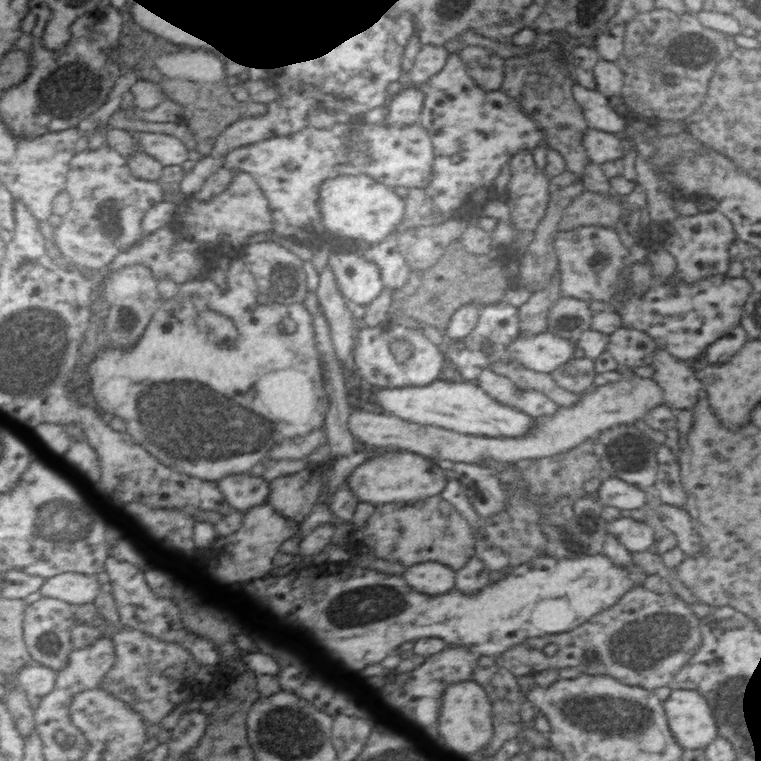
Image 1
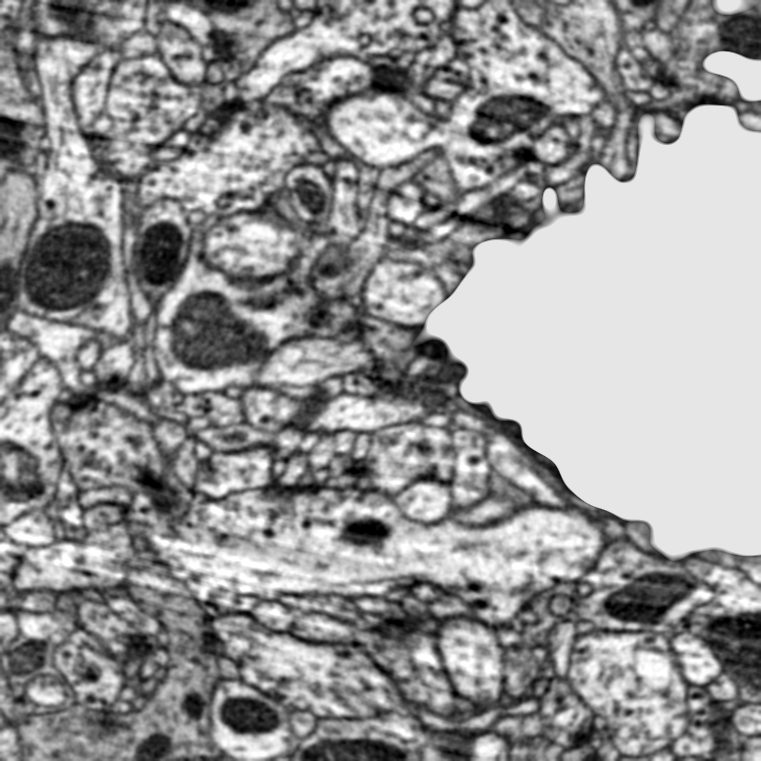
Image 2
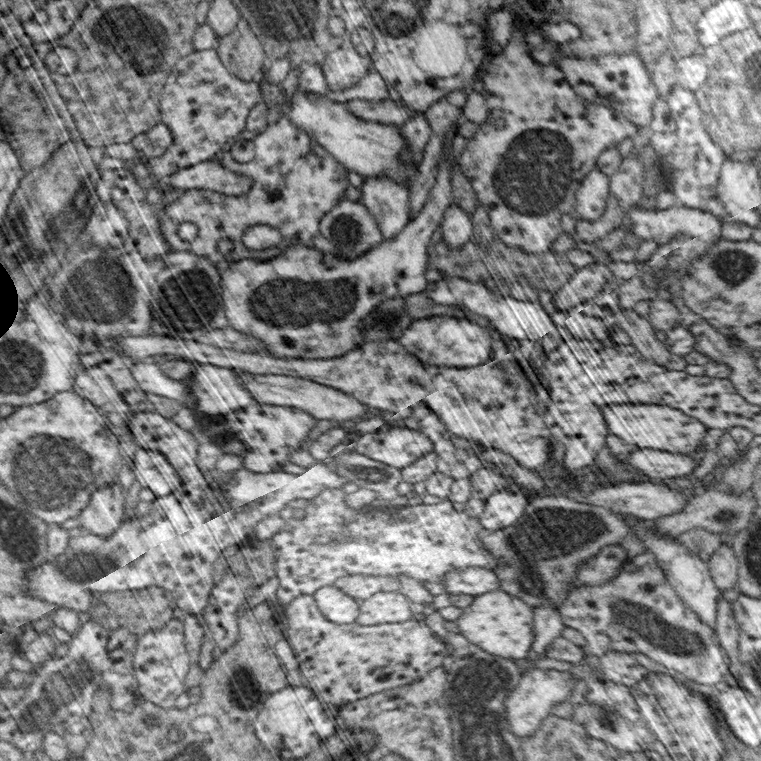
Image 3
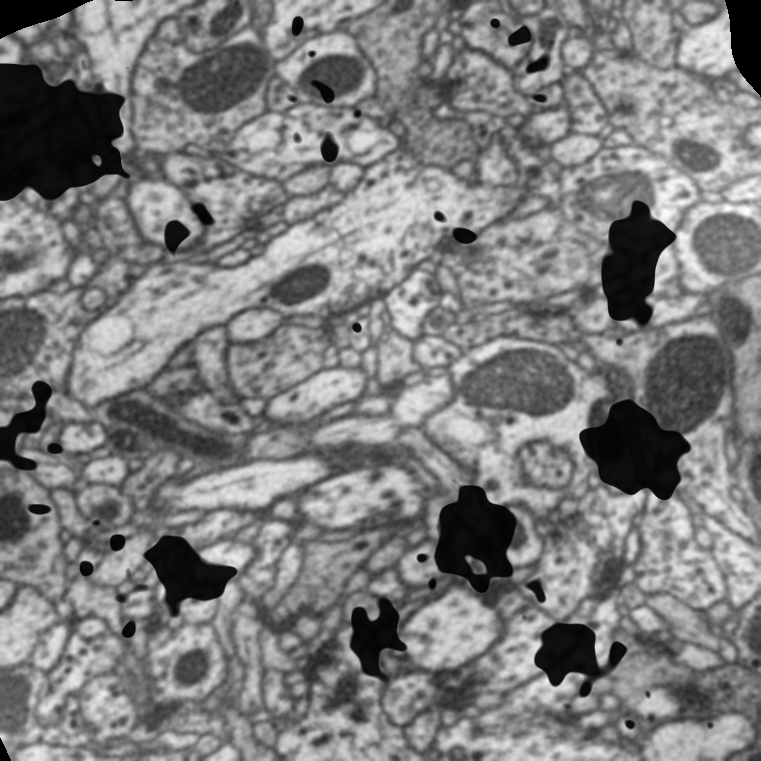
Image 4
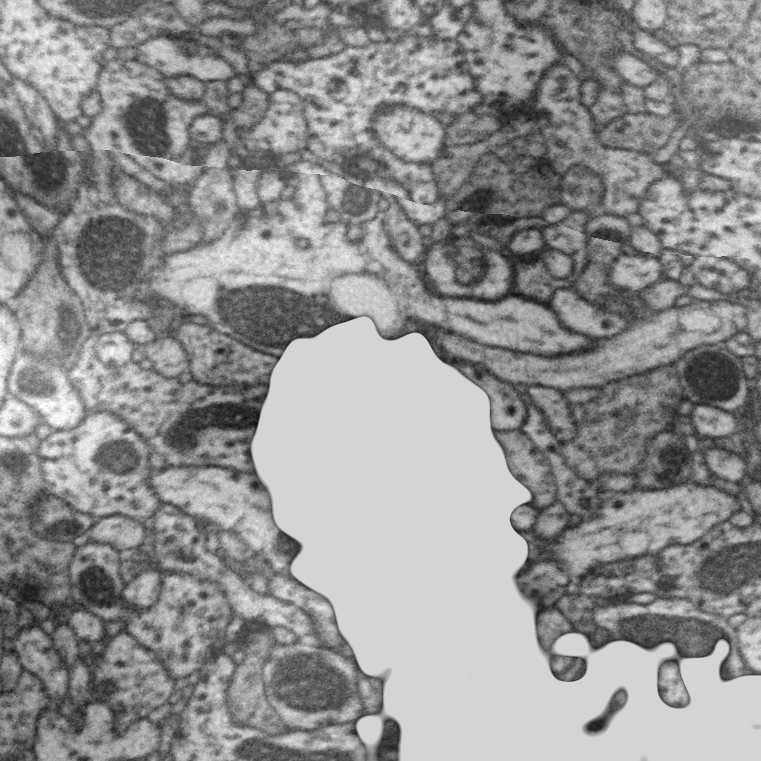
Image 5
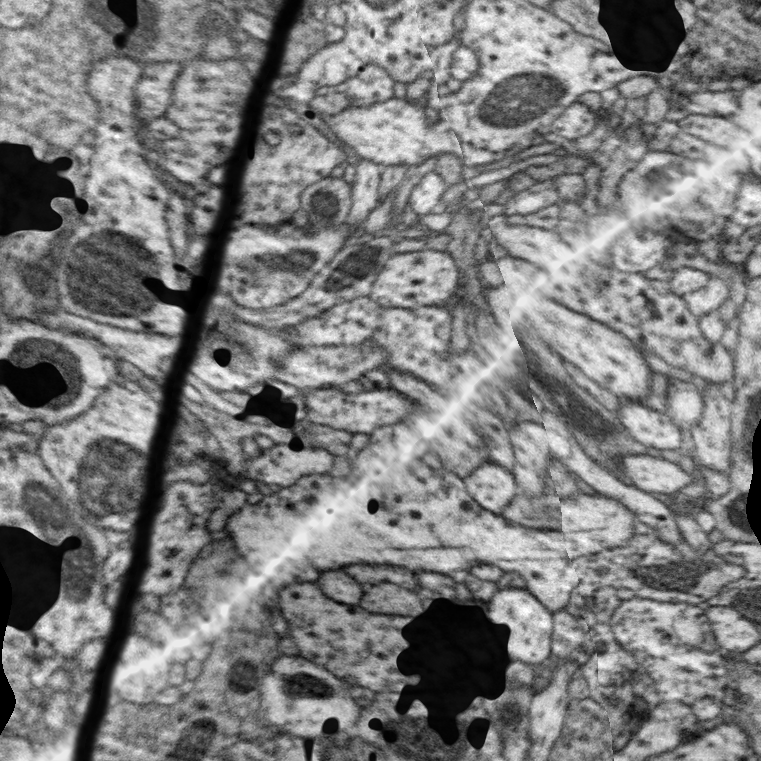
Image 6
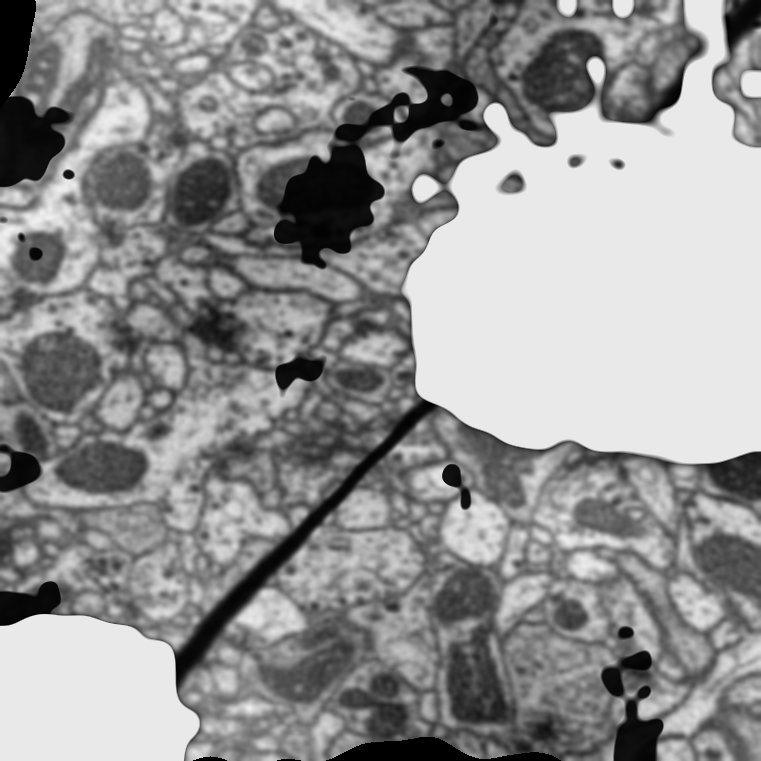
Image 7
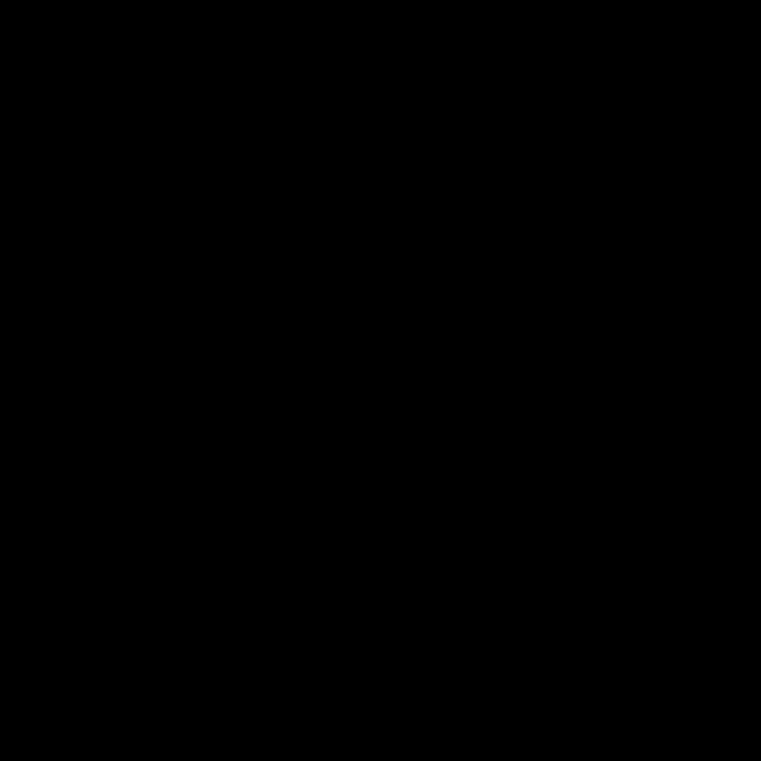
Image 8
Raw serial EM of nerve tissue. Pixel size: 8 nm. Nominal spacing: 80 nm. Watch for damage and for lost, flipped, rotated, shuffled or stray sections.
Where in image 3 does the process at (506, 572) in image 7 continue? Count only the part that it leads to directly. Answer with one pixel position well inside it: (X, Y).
(548, 624)

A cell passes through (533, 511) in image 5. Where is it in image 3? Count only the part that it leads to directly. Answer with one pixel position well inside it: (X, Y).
(503, 508)

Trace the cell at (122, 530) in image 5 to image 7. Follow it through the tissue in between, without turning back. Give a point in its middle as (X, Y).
(120, 408)

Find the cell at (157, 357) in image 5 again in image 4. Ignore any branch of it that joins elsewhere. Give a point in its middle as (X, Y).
(591, 314)

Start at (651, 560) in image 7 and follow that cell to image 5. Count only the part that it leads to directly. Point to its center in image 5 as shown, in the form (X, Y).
(724, 572)

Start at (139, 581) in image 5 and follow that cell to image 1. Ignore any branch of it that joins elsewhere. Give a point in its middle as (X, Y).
(87, 667)

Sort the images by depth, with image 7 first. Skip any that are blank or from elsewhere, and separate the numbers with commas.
7, 3, 6, 2, 4, 1, 5

